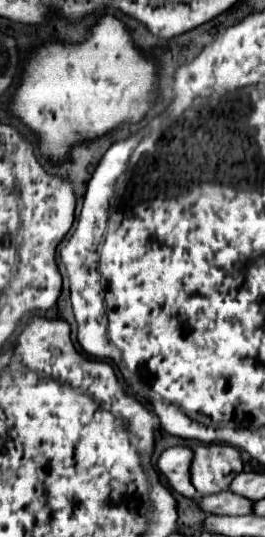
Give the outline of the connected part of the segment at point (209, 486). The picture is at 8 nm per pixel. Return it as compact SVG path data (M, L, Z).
M195 445L191 463L191 481L201 495L229 489L237 473L243 471L241 455L231 445Z

